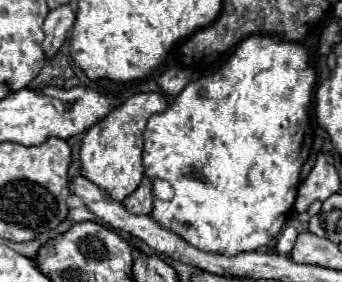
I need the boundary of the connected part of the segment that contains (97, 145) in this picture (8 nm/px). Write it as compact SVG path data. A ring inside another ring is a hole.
M138 93L114 107L102 121L92 125L80 143L80 173L106 191L112 199L124 201L136 191L144 177L142 167L142 131L154 113L166 111L168 103L162 93Z

